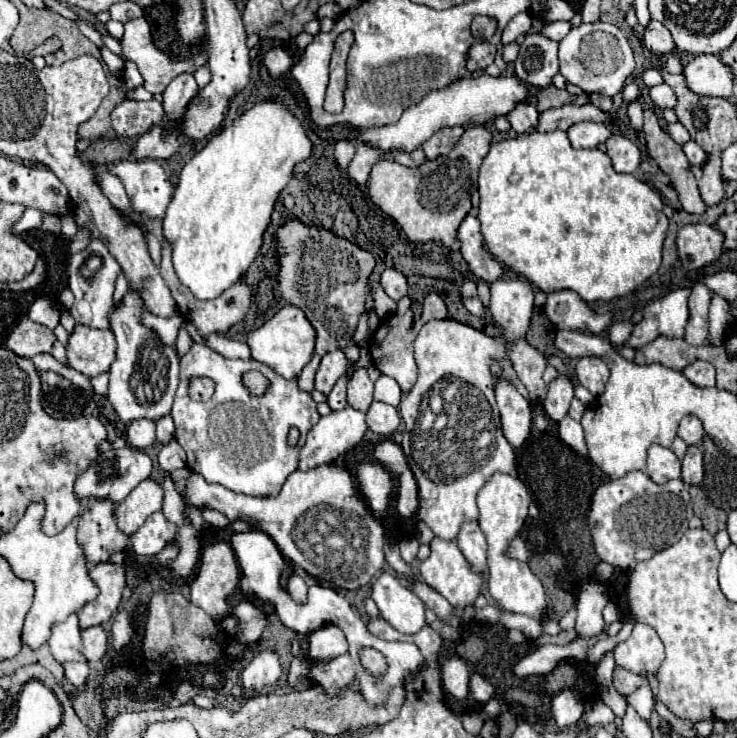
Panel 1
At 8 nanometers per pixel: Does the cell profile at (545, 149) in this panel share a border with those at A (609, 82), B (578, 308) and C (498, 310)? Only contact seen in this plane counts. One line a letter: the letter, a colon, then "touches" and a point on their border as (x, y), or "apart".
A: apart
B: touches (571, 290)
C: touches (526, 279)

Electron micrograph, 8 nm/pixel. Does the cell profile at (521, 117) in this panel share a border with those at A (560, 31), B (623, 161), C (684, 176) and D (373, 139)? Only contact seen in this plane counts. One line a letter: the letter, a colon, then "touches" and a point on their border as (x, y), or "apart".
A: apart
B: apart
C: apart
D: touches (516, 105)

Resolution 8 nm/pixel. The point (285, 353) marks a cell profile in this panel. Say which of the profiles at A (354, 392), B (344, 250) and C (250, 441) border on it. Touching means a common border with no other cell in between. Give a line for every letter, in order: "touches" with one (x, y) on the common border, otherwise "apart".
A: apart
B: touches (314, 331)
C: touches (273, 369)

